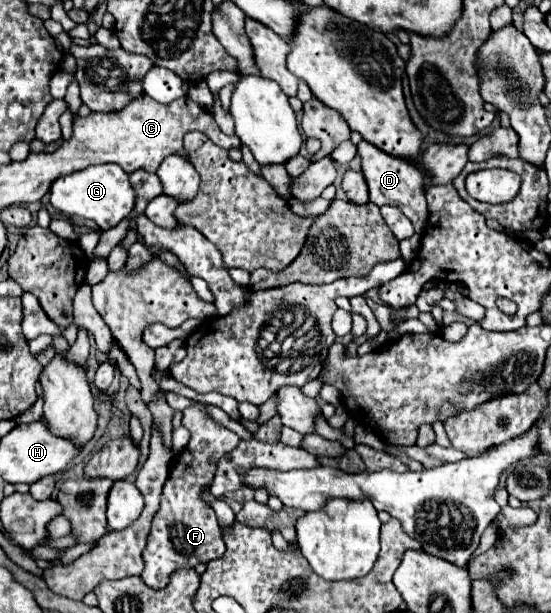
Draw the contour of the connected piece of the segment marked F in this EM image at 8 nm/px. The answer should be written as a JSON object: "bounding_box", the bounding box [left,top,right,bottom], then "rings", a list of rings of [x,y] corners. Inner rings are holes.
{"bounding_box":[141,406,239,590],"rings":[[[189,406],[183,410],[183,426],[191,432],[191,440],[173,462],[171,474],[163,486],[161,506],[153,516],[147,546],[143,550],[145,570],[141,572],[141,580],[153,590],[165,588],[175,570],[193,568],[195,564],[215,560],[225,552],[217,518],[201,500],[201,492],[211,484],[215,462],[239,444],[239,436],[225,426],[219,426],[205,410],[201,410],[201,406]]]}

